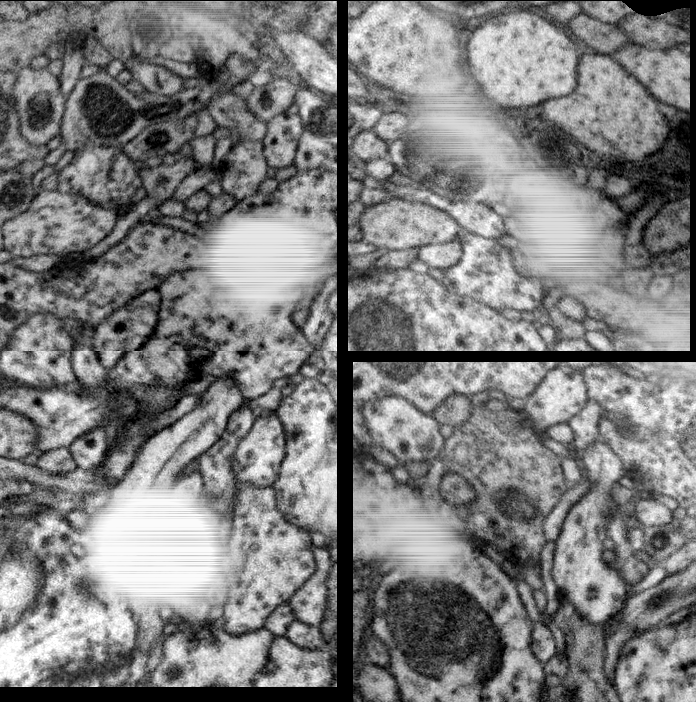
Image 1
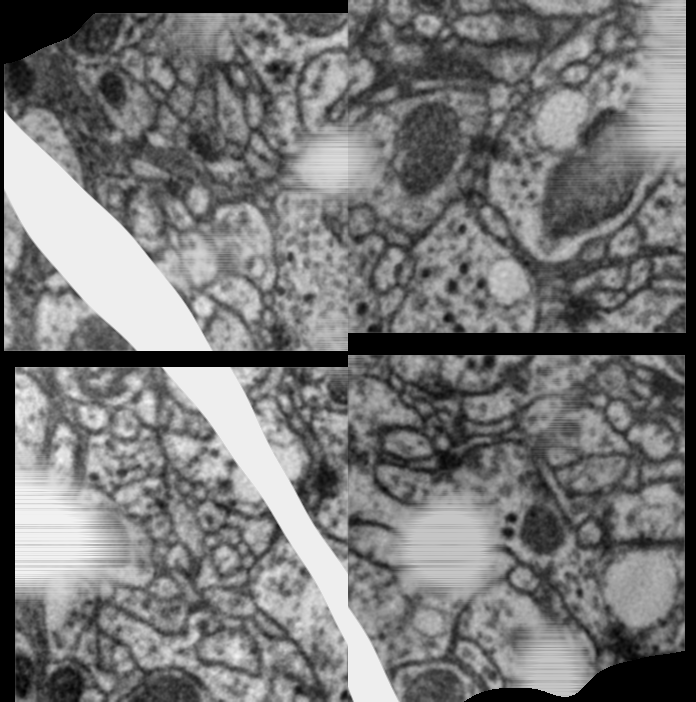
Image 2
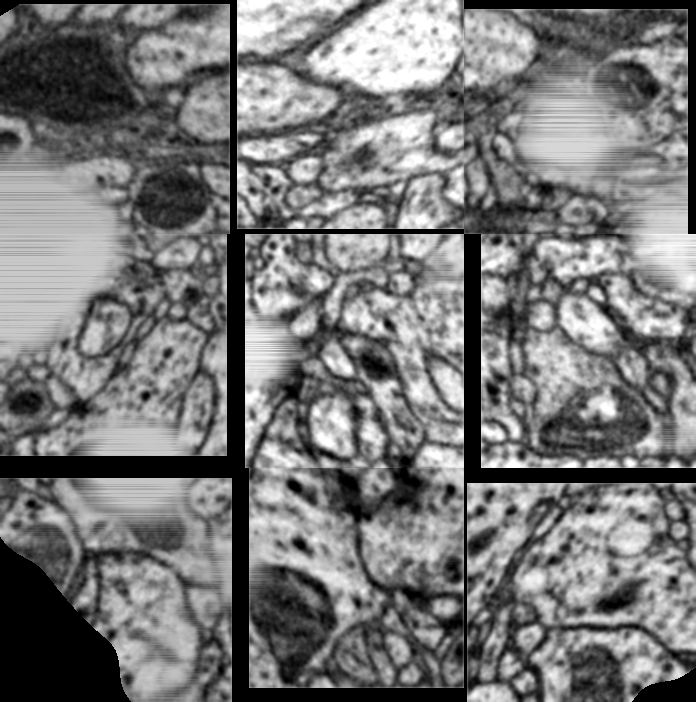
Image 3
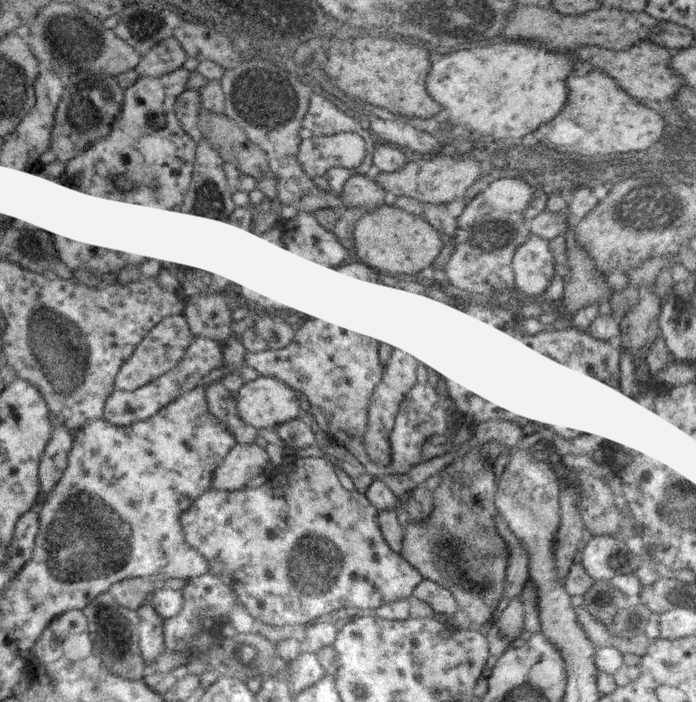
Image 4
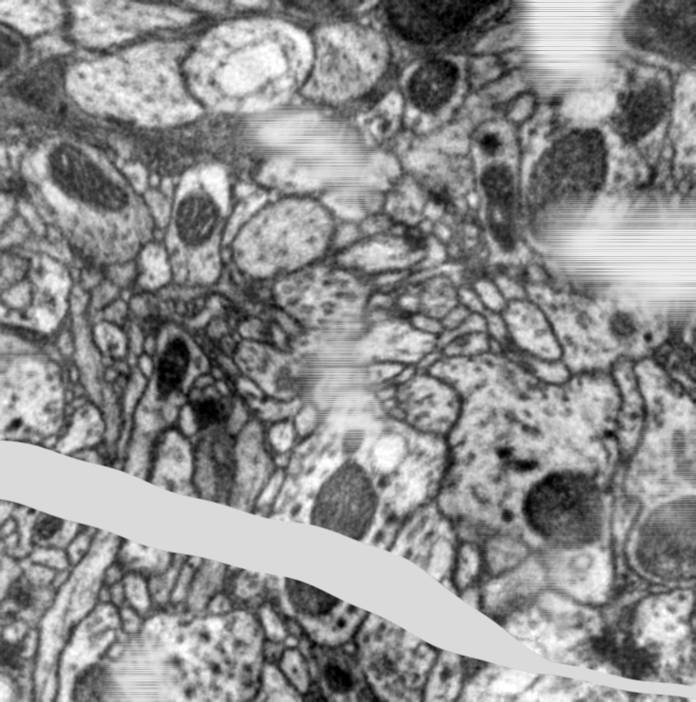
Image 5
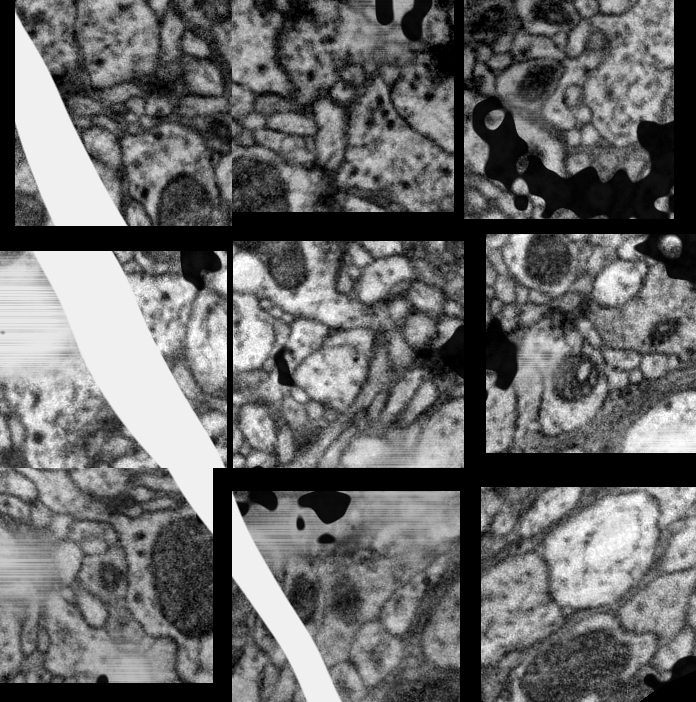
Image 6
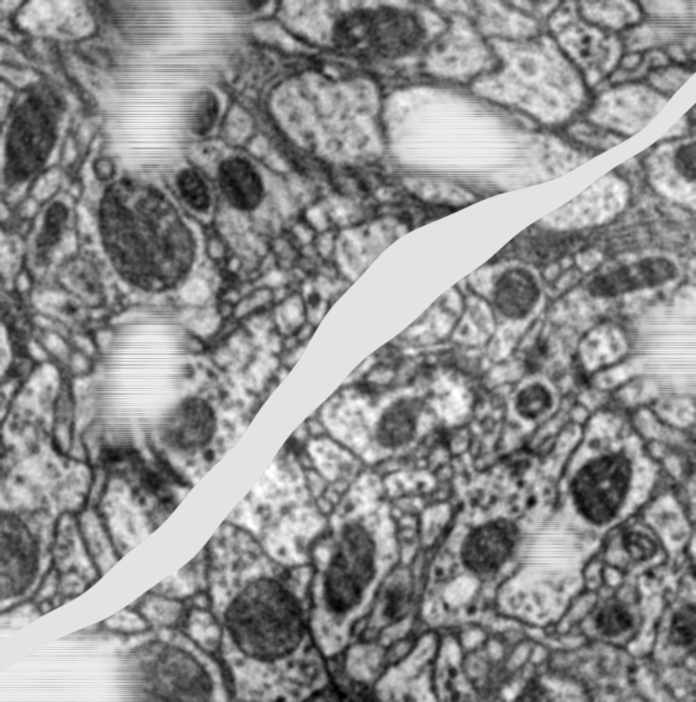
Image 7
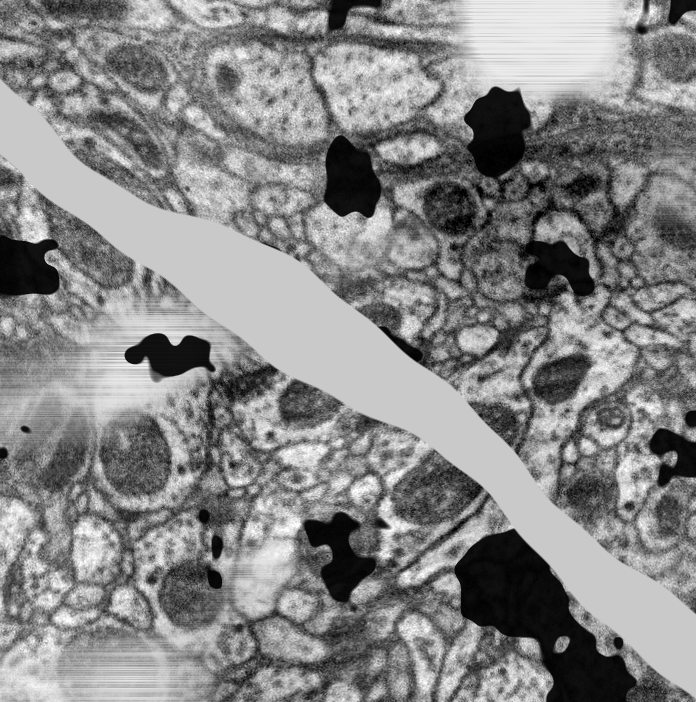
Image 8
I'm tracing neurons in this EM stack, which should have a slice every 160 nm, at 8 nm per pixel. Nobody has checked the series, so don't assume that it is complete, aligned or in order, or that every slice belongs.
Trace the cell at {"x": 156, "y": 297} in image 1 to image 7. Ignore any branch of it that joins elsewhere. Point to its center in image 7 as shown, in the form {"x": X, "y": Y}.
{"x": 205, "y": 419}

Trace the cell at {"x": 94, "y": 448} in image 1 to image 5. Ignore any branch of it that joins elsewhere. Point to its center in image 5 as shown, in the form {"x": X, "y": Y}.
{"x": 590, "y": 322}

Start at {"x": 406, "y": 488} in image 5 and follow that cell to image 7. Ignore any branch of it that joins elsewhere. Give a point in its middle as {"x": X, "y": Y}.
{"x": 362, "y": 547}

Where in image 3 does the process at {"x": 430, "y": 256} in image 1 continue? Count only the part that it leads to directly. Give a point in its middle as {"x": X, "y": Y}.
{"x": 422, "y": 217}

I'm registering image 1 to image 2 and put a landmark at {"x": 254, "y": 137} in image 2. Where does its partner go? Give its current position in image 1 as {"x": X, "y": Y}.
{"x": 591, "y": 346}

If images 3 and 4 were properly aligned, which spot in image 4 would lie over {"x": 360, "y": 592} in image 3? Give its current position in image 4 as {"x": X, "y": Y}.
{"x": 163, "y": 545}

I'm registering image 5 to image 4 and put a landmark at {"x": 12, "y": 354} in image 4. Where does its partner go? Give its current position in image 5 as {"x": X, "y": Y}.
{"x": 669, "y": 338}

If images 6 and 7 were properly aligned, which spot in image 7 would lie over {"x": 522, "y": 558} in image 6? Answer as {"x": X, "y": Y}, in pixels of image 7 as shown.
{"x": 384, "y": 147}

